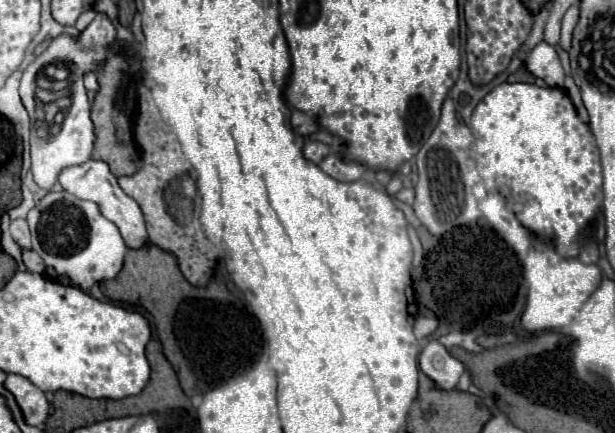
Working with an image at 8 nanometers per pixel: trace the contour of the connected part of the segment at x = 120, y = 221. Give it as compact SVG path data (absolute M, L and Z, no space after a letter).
M89 159L89 161L85 161L85 163L81 163L81 165L65 167L65 169L59 173L59 183L61 183L61 187L63 187L65 191L73 193L77 199L89 199L89 201L97 203L97 205L99 205L99 209L103 211L103 215L105 215L107 219L111 219L111 221L119 227L119 231L121 231L121 235L123 235L123 239L125 239L127 247L139 247L139 243L143 243L143 239L147 239L147 229L145 229L145 219L143 219L141 207L137 205L137 201L135 201L135 199L131 199L131 197L129 197L129 195L127 195L127 193L119 187L117 177L111 173L111 169L109 169L109 165L107 165L105 161Z

